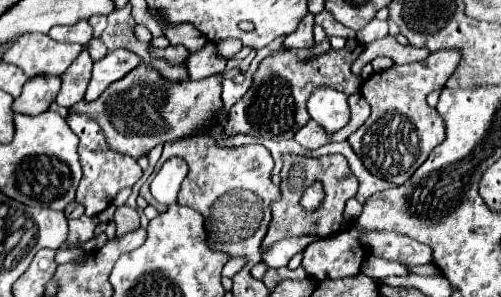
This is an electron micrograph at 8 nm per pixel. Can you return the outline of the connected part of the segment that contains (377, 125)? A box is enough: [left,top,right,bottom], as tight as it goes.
[348,49,460,185]

